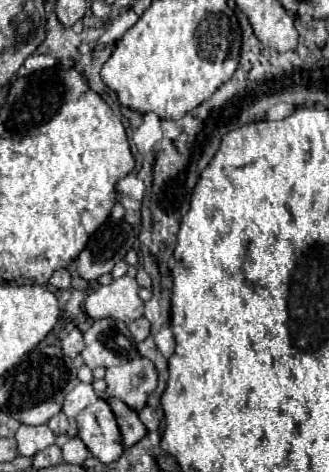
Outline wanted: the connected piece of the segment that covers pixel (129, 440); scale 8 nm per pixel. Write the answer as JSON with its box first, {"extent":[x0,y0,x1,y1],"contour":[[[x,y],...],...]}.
{"extent":[108,399,146,447],"contour":[[[110,399],[108,405],[116,415],[124,447],[132,447],[134,443],[138,443],[146,435],[146,427],[138,419],[138,413],[132,411],[128,405],[124,405],[120,399]]]}

